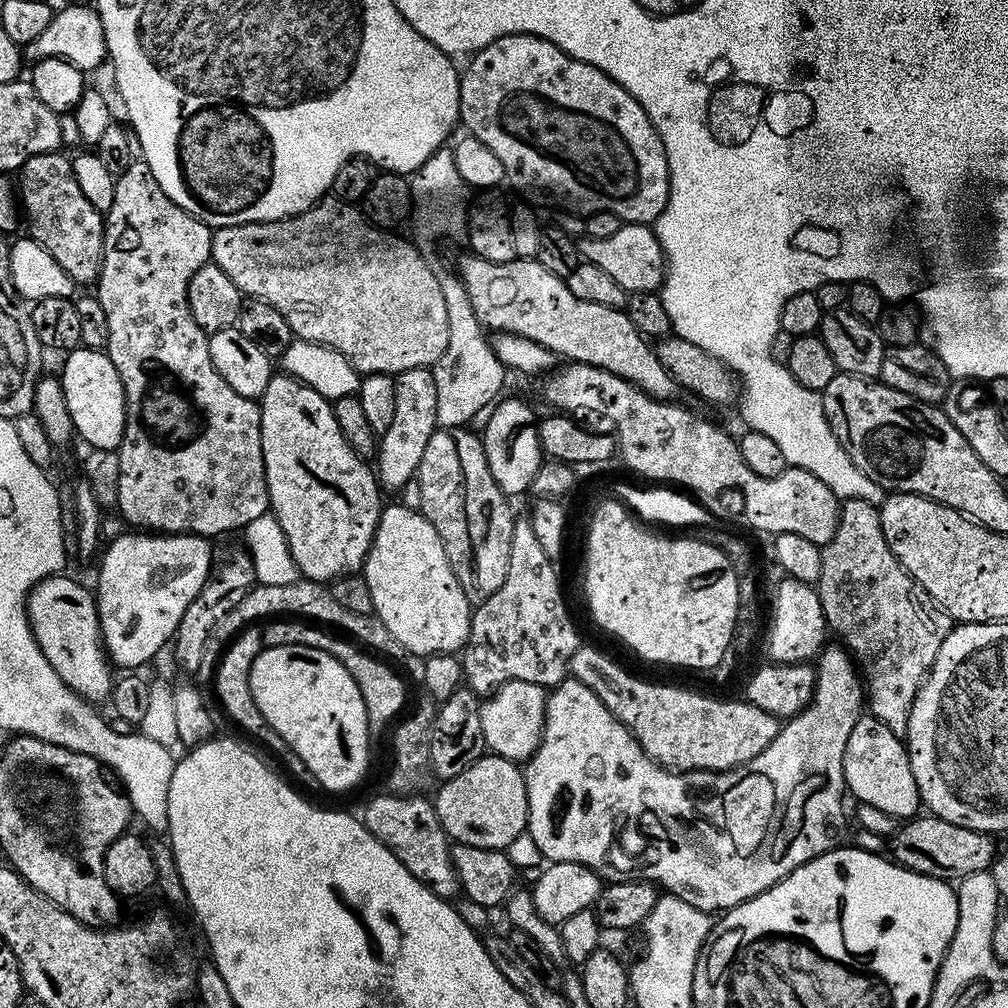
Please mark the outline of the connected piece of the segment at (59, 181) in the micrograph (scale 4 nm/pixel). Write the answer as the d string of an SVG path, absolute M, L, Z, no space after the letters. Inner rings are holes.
M57 150L46 154L34 154L21 166L18 170L18 177L20 176L20 184L18 180L18 204L22 209L23 223L24 220L28 223L27 235L31 239L38 241L48 251L50 258L54 258L54 262L58 262L58 266L62 266L62 270L66 270L66 274L70 274L73 285L88 284L88 286L92 286L95 285L96 280L100 277L100 267L104 257L104 216L98 210L94 210L94 206L90 206L89 200L83 196L82 190L78 187L78 182L74 178L71 159L67 155L64 157L62 153L63 151Z

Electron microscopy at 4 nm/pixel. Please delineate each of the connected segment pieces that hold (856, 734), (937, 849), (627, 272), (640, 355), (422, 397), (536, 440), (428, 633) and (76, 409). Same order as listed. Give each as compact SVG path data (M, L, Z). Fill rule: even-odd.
M871 714L861 715L859 722L850 730L850 738L846 742L846 754L844 755L844 782L849 793L857 796L856 800L861 804L869 804L885 811L886 814L897 818L912 818L921 811L922 801L920 791L914 782L914 774L910 770L910 758L905 741L892 727Z
M909 819L891 835L890 856L895 863L909 868L912 872L949 882L957 882L956 880L962 879L963 876L976 876L979 872L987 873L991 869L992 861L998 855L998 847L996 848L995 842L992 841L995 839L989 833L975 832L954 822L927 819Z
M621 223L620 229L612 237L584 238L579 241L579 246L581 257L587 263L600 267L605 274L610 274L610 278L614 278L624 292L656 292L664 283L664 251L649 225Z
M471 254L465 256L458 265L458 273L474 312L485 329L496 328L492 330L530 338L557 358L618 374L618 378L630 382L656 400L671 401L675 397L672 395L677 395L674 378L670 378L656 357L655 347L640 335L634 322L630 322L625 309L582 302L582 298L570 294L565 277L550 274L550 270L534 258L517 258L499 264Z
M415 368L399 373L396 376L394 403L390 430L382 433L378 440L378 479L381 489L388 491L389 488L396 494L419 473L422 450L426 450L426 442L430 442L438 427L438 393L433 369Z
M503 400L487 413L489 416L484 424L482 439L486 450L486 462L490 466L490 474L494 474L494 482L498 482L505 496L515 498L519 492L527 493L531 489L546 457L540 449L540 433L536 425L538 416L532 413L531 406L524 400Z
M395 502L383 509L368 556L364 559L362 575L366 586L370 586L370 598L374 598L374 614L398 638L406 650L415 656L427 658L440 652L459 653L468 643L472 625L473 605L469 604L460 585L460 579L454 574L442 546L442 538L423 512L408 509L401 502Z
M83 346L67 353L63 360L64 373L59 373L58 379L66 398L66 410L70 410L75 435L79 439L81 436L88 448L119 449L128 411L122 378L118 370L114 370L114 362L110 362L103 351Z

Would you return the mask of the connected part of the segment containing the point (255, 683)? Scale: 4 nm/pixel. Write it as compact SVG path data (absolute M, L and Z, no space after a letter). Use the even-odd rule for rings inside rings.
M308 644L264 647L250 666L250 694L254 694L262 718L302 758L312 780L328 792L344 792L368 772L366 702L346 666Z

